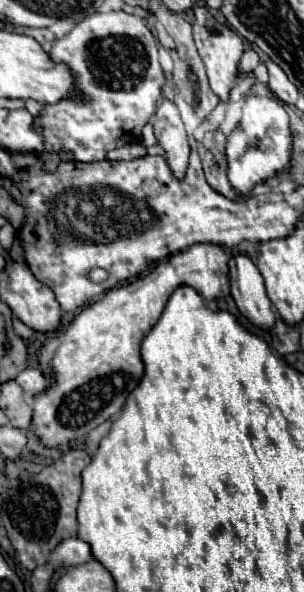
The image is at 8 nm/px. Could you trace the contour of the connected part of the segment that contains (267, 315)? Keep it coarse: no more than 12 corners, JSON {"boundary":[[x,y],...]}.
{"boundary":[[251,257],[229,259],[229,287],[239,311],[271,329],[275,315]]}

